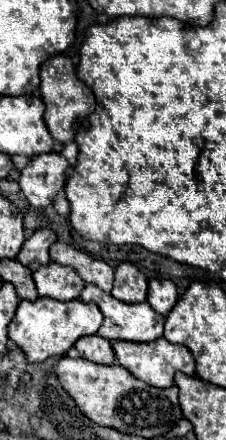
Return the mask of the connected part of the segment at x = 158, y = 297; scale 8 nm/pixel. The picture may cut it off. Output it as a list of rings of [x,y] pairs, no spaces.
[[[152,278],[148,282],[148,304],[162,316],[166,316],[178,300],[178,292],[172,280]]]

